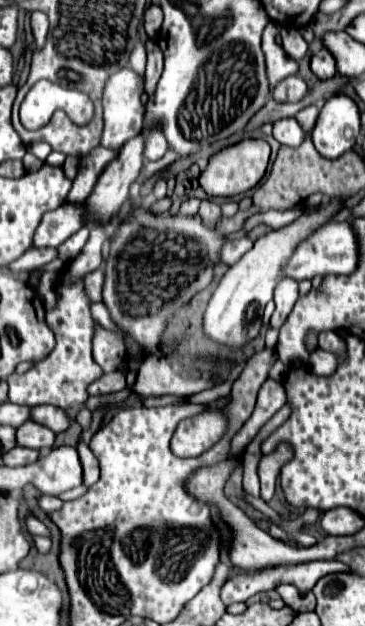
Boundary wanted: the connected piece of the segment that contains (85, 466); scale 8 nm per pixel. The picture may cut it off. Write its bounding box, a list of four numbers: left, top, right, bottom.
[78,443,100,487]

